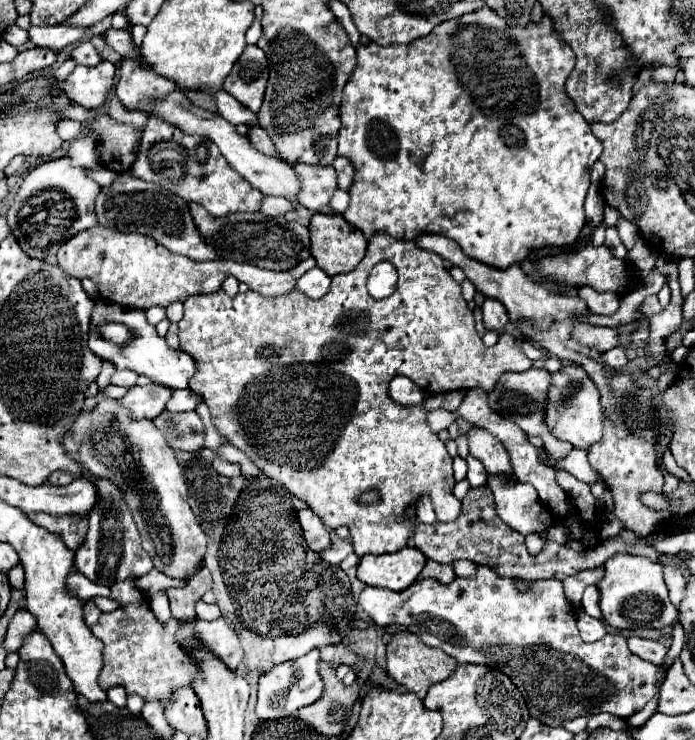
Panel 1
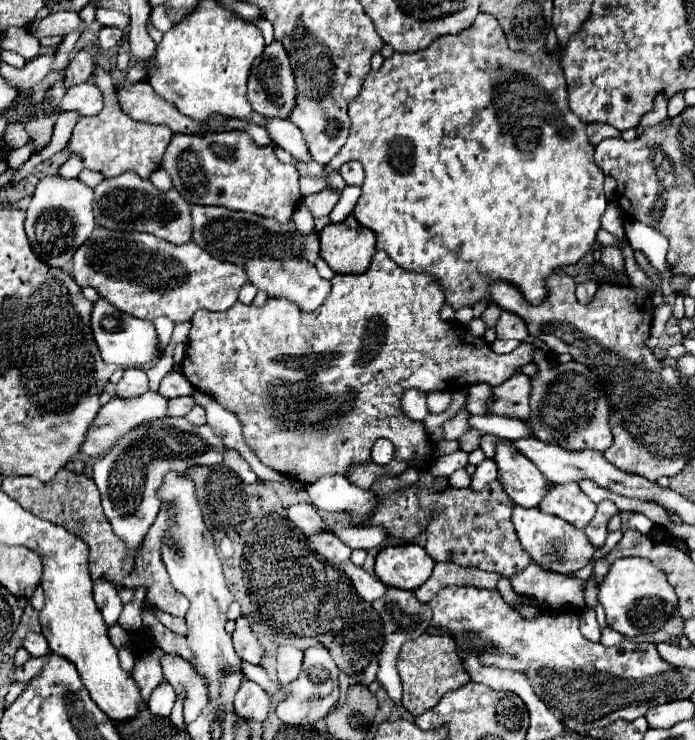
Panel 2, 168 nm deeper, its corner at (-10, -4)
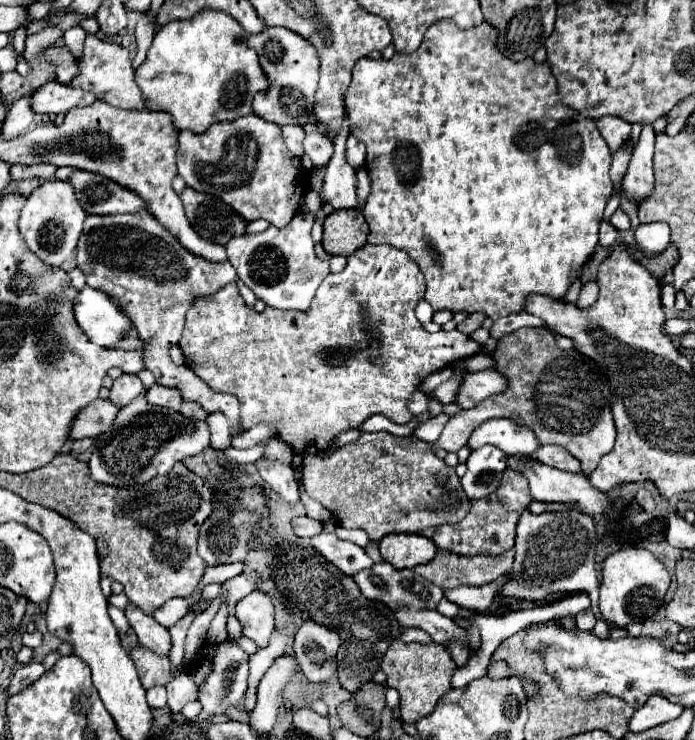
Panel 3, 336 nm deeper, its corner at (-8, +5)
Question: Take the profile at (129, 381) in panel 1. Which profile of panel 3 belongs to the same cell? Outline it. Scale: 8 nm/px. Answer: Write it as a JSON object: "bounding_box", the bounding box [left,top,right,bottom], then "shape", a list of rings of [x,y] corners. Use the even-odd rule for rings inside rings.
{"bounding_box":[110,375,144,405],"shape":[[[120,375],[118,379],[114,379],[114,385],[110,387],[110,401],[114,405],[128,405],[130,401],[134,401],[140,393],[144,391],[142,381],[138,379],[138,375]]]}

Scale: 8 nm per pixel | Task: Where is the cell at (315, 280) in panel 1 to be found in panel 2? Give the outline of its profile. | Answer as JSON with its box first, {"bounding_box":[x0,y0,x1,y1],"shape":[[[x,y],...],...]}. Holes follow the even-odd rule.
{"bounding_box":[246,258,332,310],"shape":[[[260,258],[246,264],[246,272],[250,278],[250,284],[264,290],[270,298],[288,298],[294,302],[300,310],[316,310],[324,300],[328,298],[332,284],[330,280],[324,280],[318,276],[316,268],[312,264],[288,258],[288,260],[274,260],[274,258]]]}

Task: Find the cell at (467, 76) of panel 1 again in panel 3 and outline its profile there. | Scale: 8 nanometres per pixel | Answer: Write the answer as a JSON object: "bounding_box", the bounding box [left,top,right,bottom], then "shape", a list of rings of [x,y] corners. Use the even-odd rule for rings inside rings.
{"bounding_box":[346,21,612,319],"shape":[[[438,21],[430,25],[424,35],[424,41],[418,51],[410,55],[396,53],[392,59],[360,59],[352,71],[352,83],[346,93],[346,117],[350,121],[350,133],[362,139],[368,147],[366,155],[366,171],[372,179],[372,191],[366,199],[364,217],[370,227],[368,243],[372,245],[392,245],[396,249],[406,251],[420,267],[426,277],[426,301],[434,307],[434,311],[448,309],[452,313],[484,313],[490,319],[498,319],[502,315],[510,315],[514,311],[522,311],[526,297],[540,293],[554,299],[562,299],[568,287],[582,273],[586,263],[592,259],[594,249],[598,245],[598,225],[602,221],[604,207],[612,195],[612,179],[608,175],[612,155],[608,151],[606,141],[598,133],[598,127],[592,119],[580,117],[574,109],[566,109],[558,97],[556,79],[550,71],[548,63],[534,63],[532,59],[512,61],[500,55],[498,47],[498,31],[490,23],[476,25],[474,29],[458,29],[454,21]]]}

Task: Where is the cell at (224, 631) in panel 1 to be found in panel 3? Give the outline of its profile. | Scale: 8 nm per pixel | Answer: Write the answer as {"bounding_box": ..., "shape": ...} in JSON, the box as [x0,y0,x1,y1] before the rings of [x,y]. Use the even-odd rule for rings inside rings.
{"bounding_box":[236,591,274,647],"shape":[[[254,591],[236,603],[236,619],[242,623],[244,635],[266,647],[274,631],[274,601],[264,591]]]}

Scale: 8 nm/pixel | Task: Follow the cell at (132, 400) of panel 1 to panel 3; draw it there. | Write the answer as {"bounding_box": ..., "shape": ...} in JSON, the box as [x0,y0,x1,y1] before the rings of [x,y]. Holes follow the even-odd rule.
{"bounding_box":[70,399,118,439],"shape":[[[94,399],[86,409],[80,409],[78,417],[74,417],[74,425],[70,427],[70,439],[98,437],[106,429],[110,429],[114,417],[118,415],[118,407],[108,399]]]}

